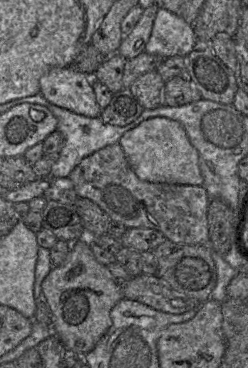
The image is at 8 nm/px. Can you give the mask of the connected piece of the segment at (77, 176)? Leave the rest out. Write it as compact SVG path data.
M118 142L84 158L68 178L73 182L79 198L93 201L113 222L121 223L127 229L148 228L161 232L167 240L174 243L209 245L207 208L211 199L203 186L142 181L132 170Z

